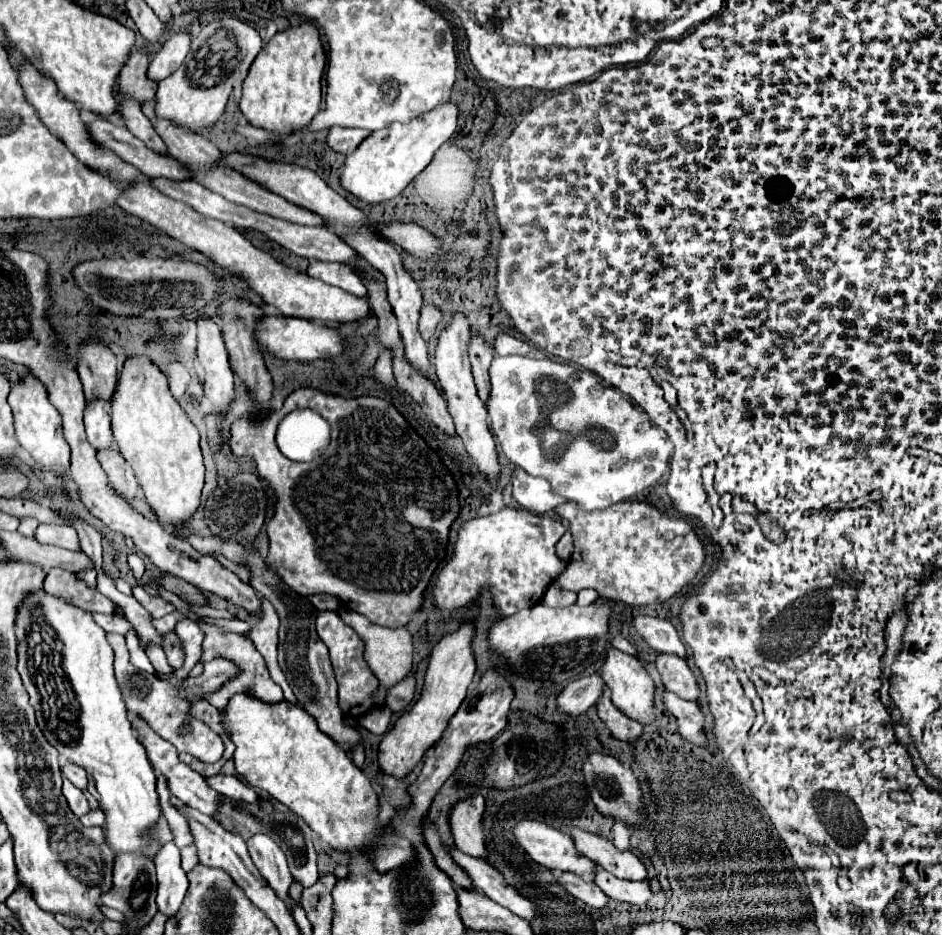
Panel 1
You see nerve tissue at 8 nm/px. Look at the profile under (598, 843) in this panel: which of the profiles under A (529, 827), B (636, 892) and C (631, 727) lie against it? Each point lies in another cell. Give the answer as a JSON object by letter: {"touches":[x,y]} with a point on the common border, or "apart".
{"A":{"touches":[580,852]},"B":{"touches":[618,876]},"C":"apart"}

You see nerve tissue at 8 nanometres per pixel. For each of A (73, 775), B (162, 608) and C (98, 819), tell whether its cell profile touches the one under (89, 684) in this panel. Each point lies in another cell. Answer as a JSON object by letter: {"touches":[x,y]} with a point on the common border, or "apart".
{"A":{"touches":[82,768]},"B":"apart","C":{"touches":[104,815]}}

